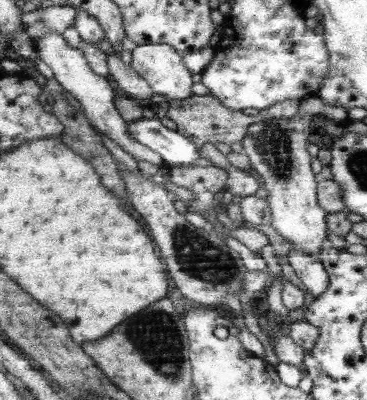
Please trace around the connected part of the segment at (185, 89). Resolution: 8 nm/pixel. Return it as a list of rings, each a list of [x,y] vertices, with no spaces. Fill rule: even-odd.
[[[141,44],[137,45],[132,52],[131,67],[133,72],[148,81],[156,94],[166,96],[167,100],[184,100],[194,95],[192,92],[193,73],[184,64],[183,55],[169,44]]]

